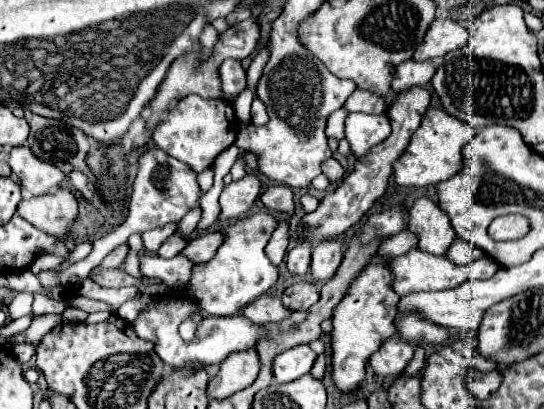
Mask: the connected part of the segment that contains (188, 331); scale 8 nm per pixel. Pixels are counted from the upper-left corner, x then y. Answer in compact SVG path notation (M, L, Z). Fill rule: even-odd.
M196 313L192 319L188 319L188 321L184 321L184 323L180 325L180 335L182 335L182 339L190 341L190 339L194 337L194 331L196 331L196 323L198 323L198 319L202 319L200 313Z

